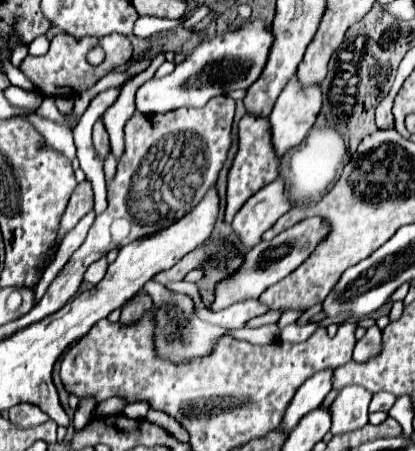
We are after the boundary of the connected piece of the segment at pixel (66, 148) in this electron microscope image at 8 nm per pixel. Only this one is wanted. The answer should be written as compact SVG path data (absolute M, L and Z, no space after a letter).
M30 113L30 115L20 115L22 119L30 121L32 127L48 141L48 147L52 147L54 151L58 153L64 153L68 159L72 159L76 153L76 147L74 147L74 141L72 141L72 131L54 123L54 121L46 121L46 119L40 119L36 113Z

